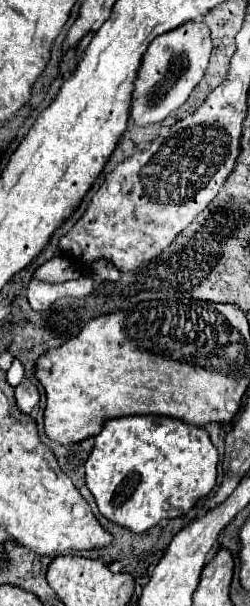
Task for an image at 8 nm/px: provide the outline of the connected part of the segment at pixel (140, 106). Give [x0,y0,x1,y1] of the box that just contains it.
[130,21,212,125]

